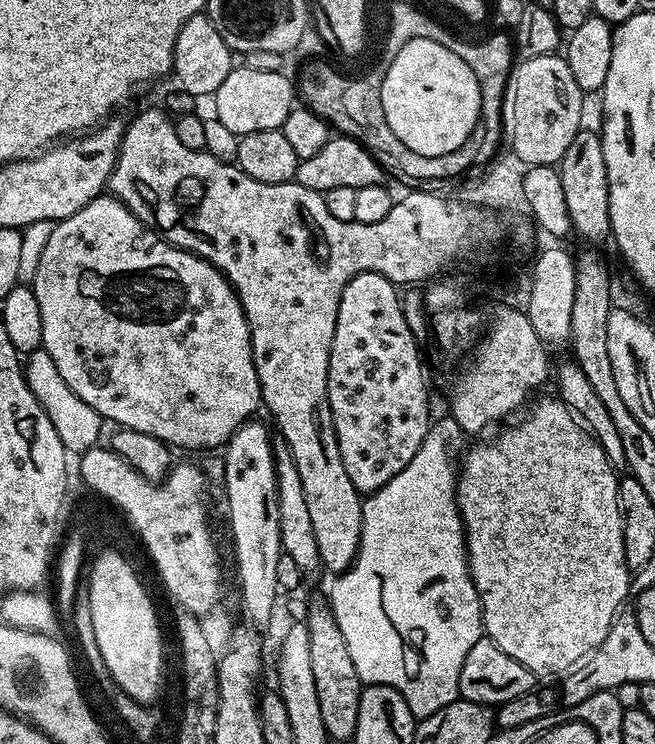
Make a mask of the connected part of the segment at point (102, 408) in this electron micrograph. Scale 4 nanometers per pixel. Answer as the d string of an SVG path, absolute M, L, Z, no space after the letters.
M101 194L92 199L89 204L82 206L82 210L78 210L74 214L70 214L70 218L59 221L57 223L54 234L50 234L50 242L46 242L46 251L43 252L42 258L38 263L37 273L34 274L34 280L30 285L32 292L37 296L38 309L41 315L42 322L42 348L47 351L54 360L58 371L62 374L62 378L66 380L66 385L70 386L74 394L82 398L87 406L92 406L98 415L102 416L105 421L113 420L113 425L129 428L130 430L138 430L142 434L150 434L154 438L161 440L163 444L171 446L173 449L179 448L217 448L223 449L227 445L228 439L235 434L238 429L249 420L257 415L256 411L261 411L262 401L260 398L260 383L258 382L258 374L254 366L254 358L252 357L252 343L250 342L250 330L246 322L246 314L242 310L240 300L236 297L236 291L232 289L230 281L223 276L218 269L212 265L209 260L203 260L200 256L196 256L192 252L187 252L181 248L176 248L167 240L161 238L149 225L144 224L139 218L111 194Z

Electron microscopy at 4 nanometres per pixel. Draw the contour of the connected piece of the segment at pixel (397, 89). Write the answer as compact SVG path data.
M414 38L399 51L382 79L381 98L390 130L394 130L410 150L423 156L441 156L450 154L450 150L458 150L458 146L462 146L462 142L466 142L481 123L479 86L473 71L454 54L454 50L446 50L442 42L434 42L430 38Z

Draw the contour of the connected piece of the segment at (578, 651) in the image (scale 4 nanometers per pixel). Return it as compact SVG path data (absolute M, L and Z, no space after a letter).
M559 398L540 400L534 404L531 405L533 408L528 420L506 429L500 436L500 444L476 444L463 453L464 464L462 460L456 477L456 505L460 507L460 517L464 523L468 569L480 599L482 628L487 639L493 640L499 648L506 650L506 654L510 654L514 662L522 662L522 666L526 666L526 670L530 670L537 678L544 678L556 675L559 677L567 673L581 660L591 656L592 651L604 641L610 626L629 599L630 573L624 553L624 515L620 513L618 502L620 482L617 469L609 464L595 436L576 419L574 413Z

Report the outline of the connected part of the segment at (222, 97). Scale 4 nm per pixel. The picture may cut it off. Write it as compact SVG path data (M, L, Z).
M243 66L233 67L230 74L226 74L226 82L218 86L214 97L216 103L215 119L222 122L229 130L234 130L236 136L242 137L246 134L254 134L258 130L280 130L283 129L286 118L294 106L294 84L284 77L283 71L267 72L266 70L250 70Z

